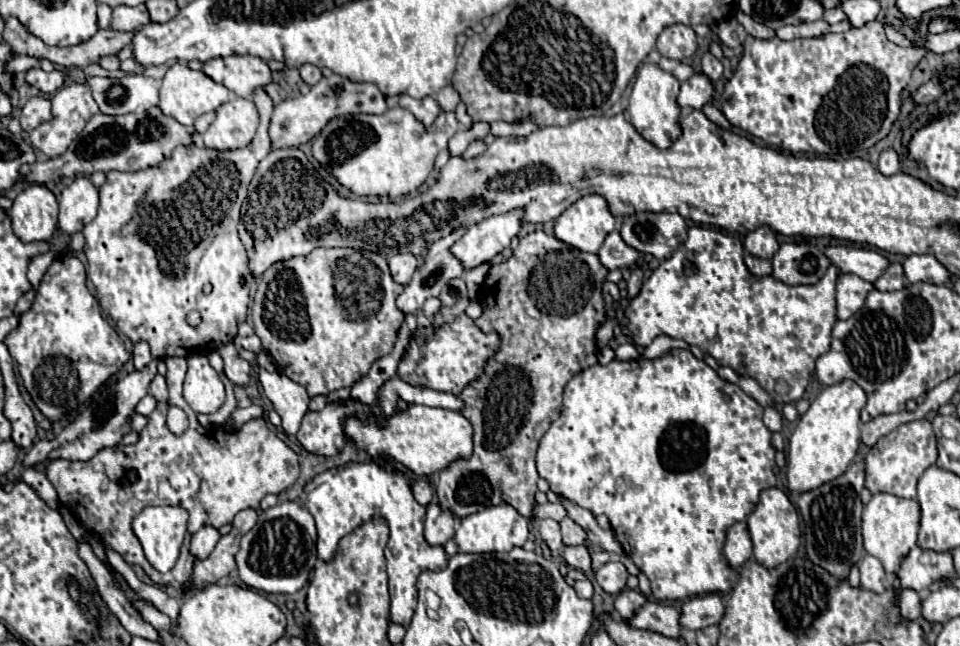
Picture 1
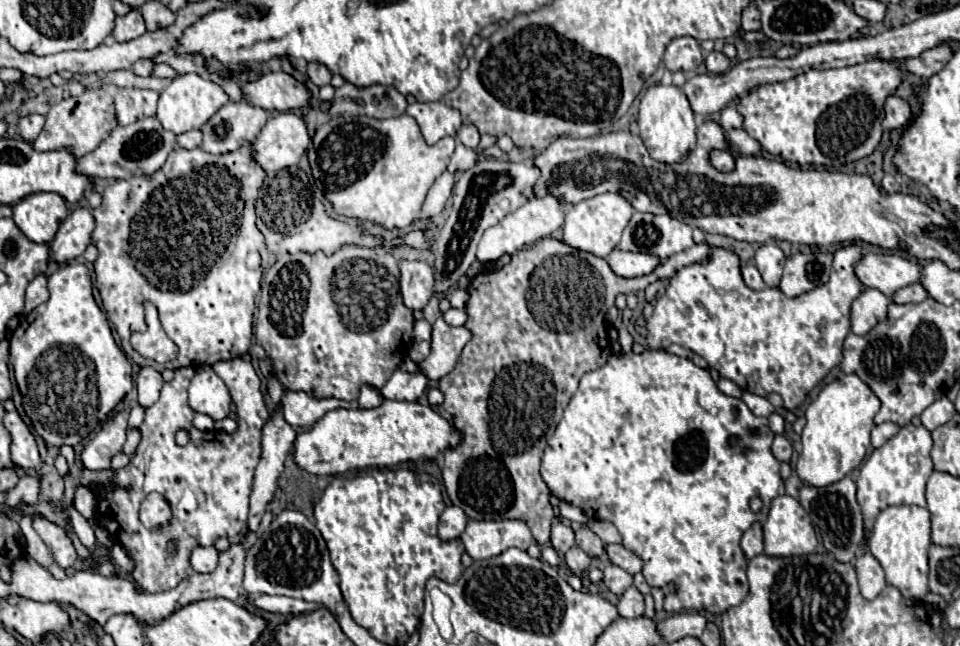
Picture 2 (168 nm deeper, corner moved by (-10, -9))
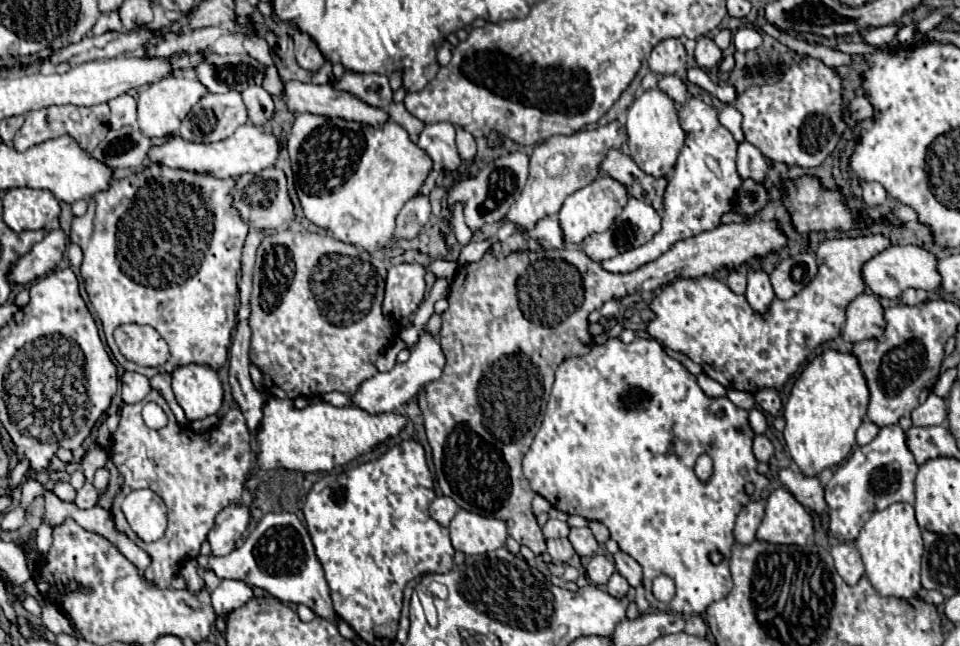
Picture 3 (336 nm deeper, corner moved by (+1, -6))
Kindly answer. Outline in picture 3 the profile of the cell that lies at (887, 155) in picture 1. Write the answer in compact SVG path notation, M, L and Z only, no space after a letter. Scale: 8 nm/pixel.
M865 183L863 185L863 201L869 207L883 205L887 201L887 193L885 193L885 189L879 183Z

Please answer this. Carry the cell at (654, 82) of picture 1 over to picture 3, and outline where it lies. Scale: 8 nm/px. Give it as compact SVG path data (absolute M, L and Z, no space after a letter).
M643 91L627 111L625 129L629 135L629 153L639 169L653 177L667 177L673 171L685 141L685 131L681 131L681 125L677 123L675 103L663 91Z

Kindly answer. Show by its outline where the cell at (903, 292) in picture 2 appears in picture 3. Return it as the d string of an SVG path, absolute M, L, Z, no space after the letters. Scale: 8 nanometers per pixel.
M907 289L901 295L901 303L905 303L905 305L919 305L919 303L923 303L927 299L929 299L929 295L925 291L921 291L921 289Z

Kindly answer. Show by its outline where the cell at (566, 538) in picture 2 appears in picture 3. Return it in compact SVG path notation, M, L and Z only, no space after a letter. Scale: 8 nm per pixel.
M549 519L543 527L543 535L545 535L545 539L567 537L569 535L569 525L565 521L559 521L559 519Z

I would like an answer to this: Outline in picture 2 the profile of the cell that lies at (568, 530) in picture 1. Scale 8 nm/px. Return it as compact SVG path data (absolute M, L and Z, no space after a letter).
M582 526L582 528L576 532L576 546L582 548L588 556L600 556L600 554L604 552L602 540L600 540L588 526Z

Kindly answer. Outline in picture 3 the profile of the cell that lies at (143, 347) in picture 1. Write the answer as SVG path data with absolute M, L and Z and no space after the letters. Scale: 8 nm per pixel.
M123 373L121 377L121 397L125 403L139 403L147 397L147 393L151 391L149 379L139 375L139 373Z

